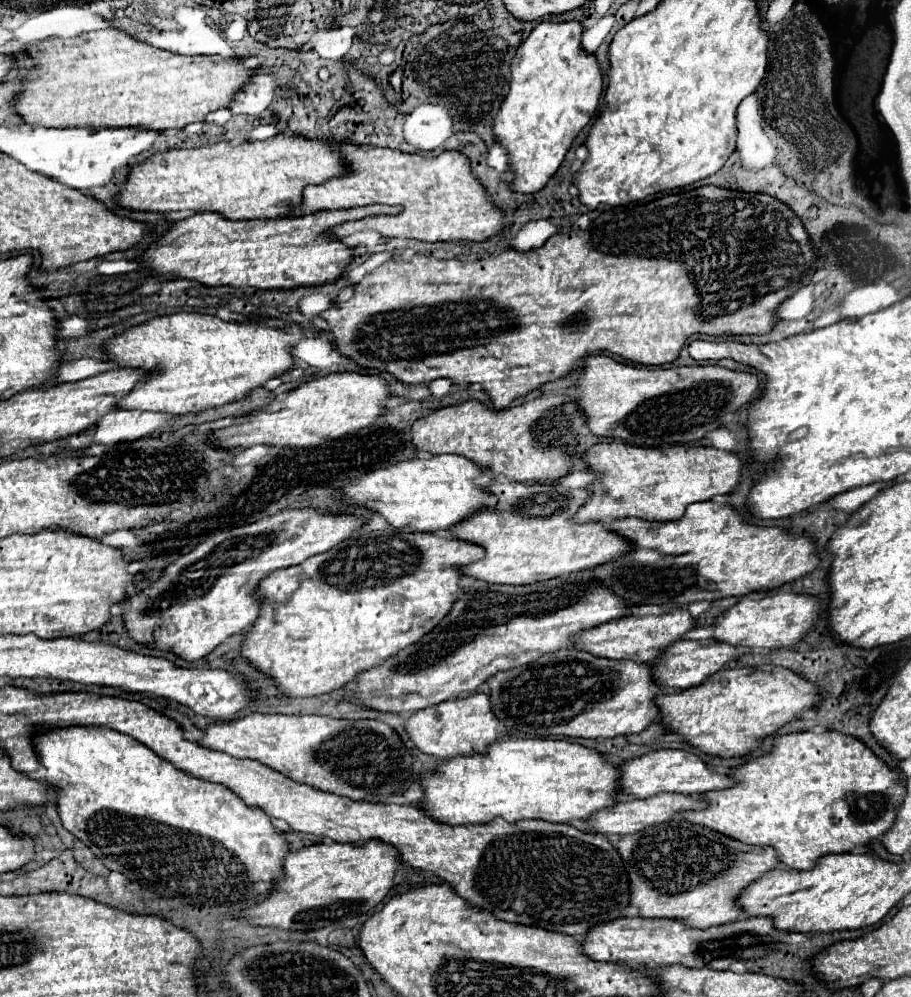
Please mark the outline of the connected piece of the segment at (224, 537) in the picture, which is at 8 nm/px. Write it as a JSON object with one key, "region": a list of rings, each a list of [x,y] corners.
{"region":[[[311,508],[305,510],[285,510],[267,518],[261,518],[259,522],[239,526],[233,530],[225,530],[221,534],[209,536],[203,540],[197,548],[193,548],[189,554],[179,556],[175,562],[171,562],[161,578],[157,582],[149,582],[141,588],[131,590],[127,596],[131,600],[131,608],[127,610],[127,598],[119,604],[123,608],[123,622],[129,638],[133,638],[139,644],[155,646],[163,652],[173,652],[175,656],[195,662],[203,656],[207,656],[213,648],[217,648],[225,638],[243,632],[249,628],[257,614],[259,614],[259,600],[255,600],[253,592],[261,578],[271,574],[273,570],[287,568],[301,564],[309,556],[323,554],[329,548],[333,548],[337,542],[343,542],[351,538],[351,534],[361,528],[365,522],[355,516],[333,516],[333,514],[319,514]]]}

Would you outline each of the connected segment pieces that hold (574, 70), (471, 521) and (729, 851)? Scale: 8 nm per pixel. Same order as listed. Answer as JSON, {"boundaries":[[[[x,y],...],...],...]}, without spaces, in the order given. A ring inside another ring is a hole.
{"boundaries":[[[[541,22],[529,38],[517,48],[517,54],[511,62],[511,82],[509,94],[503,100],[495,120],[493,120],[493,136],[495,140],[507,150],[507,164],[513,180],[509,182],[513,192],[521,194],[535,194],[539,192],[547,180],[557,172],[561,166],[567,150],[571,148],[573,138],[585,128],[591,116],[597,110],[601,90],[603,90],[603,76],[599,64],[593,54],[585,56],[581,50],[581,34],[583,28],[579,22]]],[[[489,482],[485,490],[497,496],[493,508],[483,508],[469,514],[463,522],[449,528],[457,540],[465,540],[485,548],[485,556],[473,564],[461,566],[463,576],[473,576],[489,584],[533,584],[573,572],[593,568],[607,558],[619,558],[629,552],[629,546],[617,534],[611,534],[603,524],[575,524],[571,516],[589,498],[585,488],[571,490],[563,486],[539,486],[521,482]]],[[[681,818],[623,836],[617,852],[629,876],[629,906],[635,906],[641,918],[675,918],[689,928],[737,920],[743,914],[737,906],[741,890],[779,866],[771,846],[745,846]]]]}

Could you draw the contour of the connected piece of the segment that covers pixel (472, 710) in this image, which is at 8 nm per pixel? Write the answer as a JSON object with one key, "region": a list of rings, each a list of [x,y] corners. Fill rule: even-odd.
{"region":[[[471,694],[467,698],[453,698],[439,702],[425,710],[413,712],[403,726],[407,730],[407,736],[423,754],[437,758],[453,758],[457,754],[471,754],[473,750],[485,752],[485,748],[491,742],[503,736],[495,732],[495,728],[503,724],[497,722],[497,718],[493,718],[493,712],[489,710],[487,694]]]}

